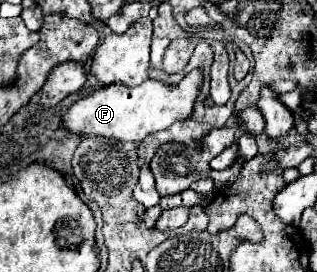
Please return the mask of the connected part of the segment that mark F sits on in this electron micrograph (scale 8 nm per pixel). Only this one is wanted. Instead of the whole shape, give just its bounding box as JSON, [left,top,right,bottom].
[62,69,202,143]

